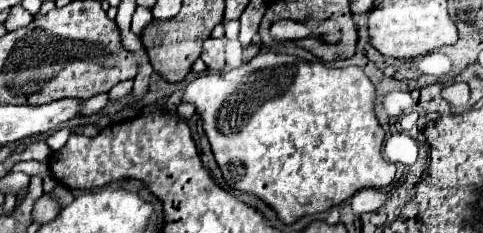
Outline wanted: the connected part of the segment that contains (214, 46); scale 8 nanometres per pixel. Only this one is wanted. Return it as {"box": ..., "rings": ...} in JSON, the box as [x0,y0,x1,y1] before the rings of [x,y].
{"box":[202,38,224,70],"rings":[[[208,38],[204,42],[202,60],[206,62],[208,70],[224,70],[224,38]]]}

